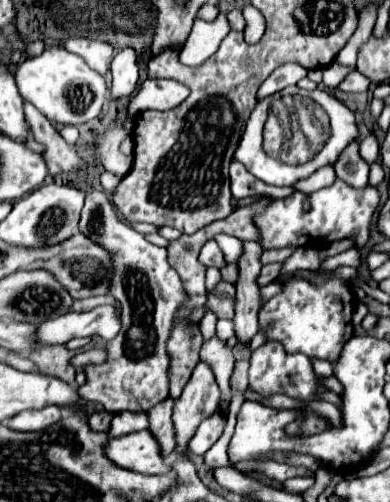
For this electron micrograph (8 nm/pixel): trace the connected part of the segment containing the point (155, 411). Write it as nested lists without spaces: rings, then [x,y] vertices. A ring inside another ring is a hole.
[[[168,397],[162,403],[154,405],[152,411],[148,413],[150,431],[158,439],[166,459],[172,457],[174,447],[176,447],[176,429],[174,429],[174,423],[172,423],[172,407],[174,407],[174,399]]]

